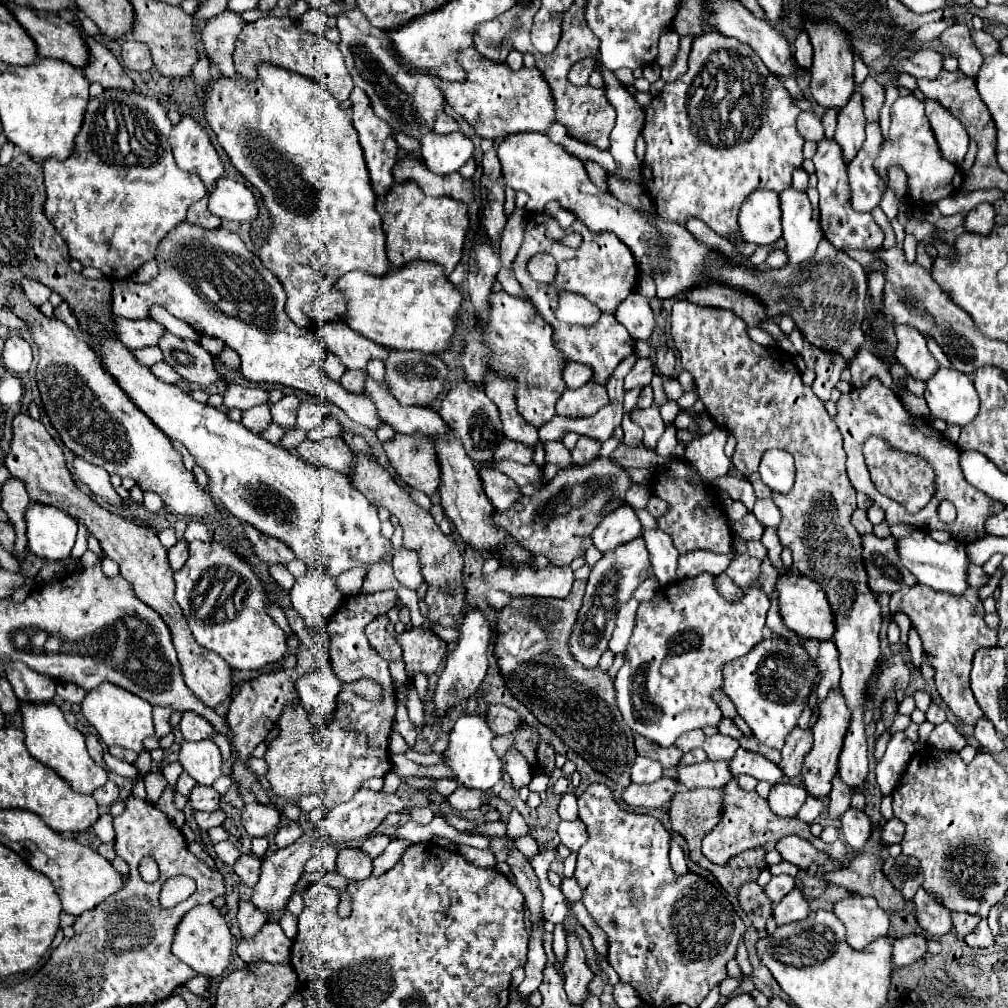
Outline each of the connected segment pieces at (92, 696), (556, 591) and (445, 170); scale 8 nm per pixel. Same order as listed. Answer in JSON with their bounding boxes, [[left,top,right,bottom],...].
[[82,682,154,754],[484,566,574,598],[422,132,474,174]]

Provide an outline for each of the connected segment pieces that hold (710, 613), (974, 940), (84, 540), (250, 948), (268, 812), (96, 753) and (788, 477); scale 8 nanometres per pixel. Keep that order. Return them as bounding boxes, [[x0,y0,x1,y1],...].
[[616,554,770,746],[966,920,994,948],[70,520,90,560],[238,922,292,964],[242,802,280,838],[86,734,105,768],[760,450,796,494]]

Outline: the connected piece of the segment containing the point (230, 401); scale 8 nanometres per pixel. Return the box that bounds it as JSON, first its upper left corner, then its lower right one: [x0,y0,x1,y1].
[224,384,268,410]

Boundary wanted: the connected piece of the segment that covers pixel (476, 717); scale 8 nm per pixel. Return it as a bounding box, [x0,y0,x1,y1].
[446,706,504,790]

